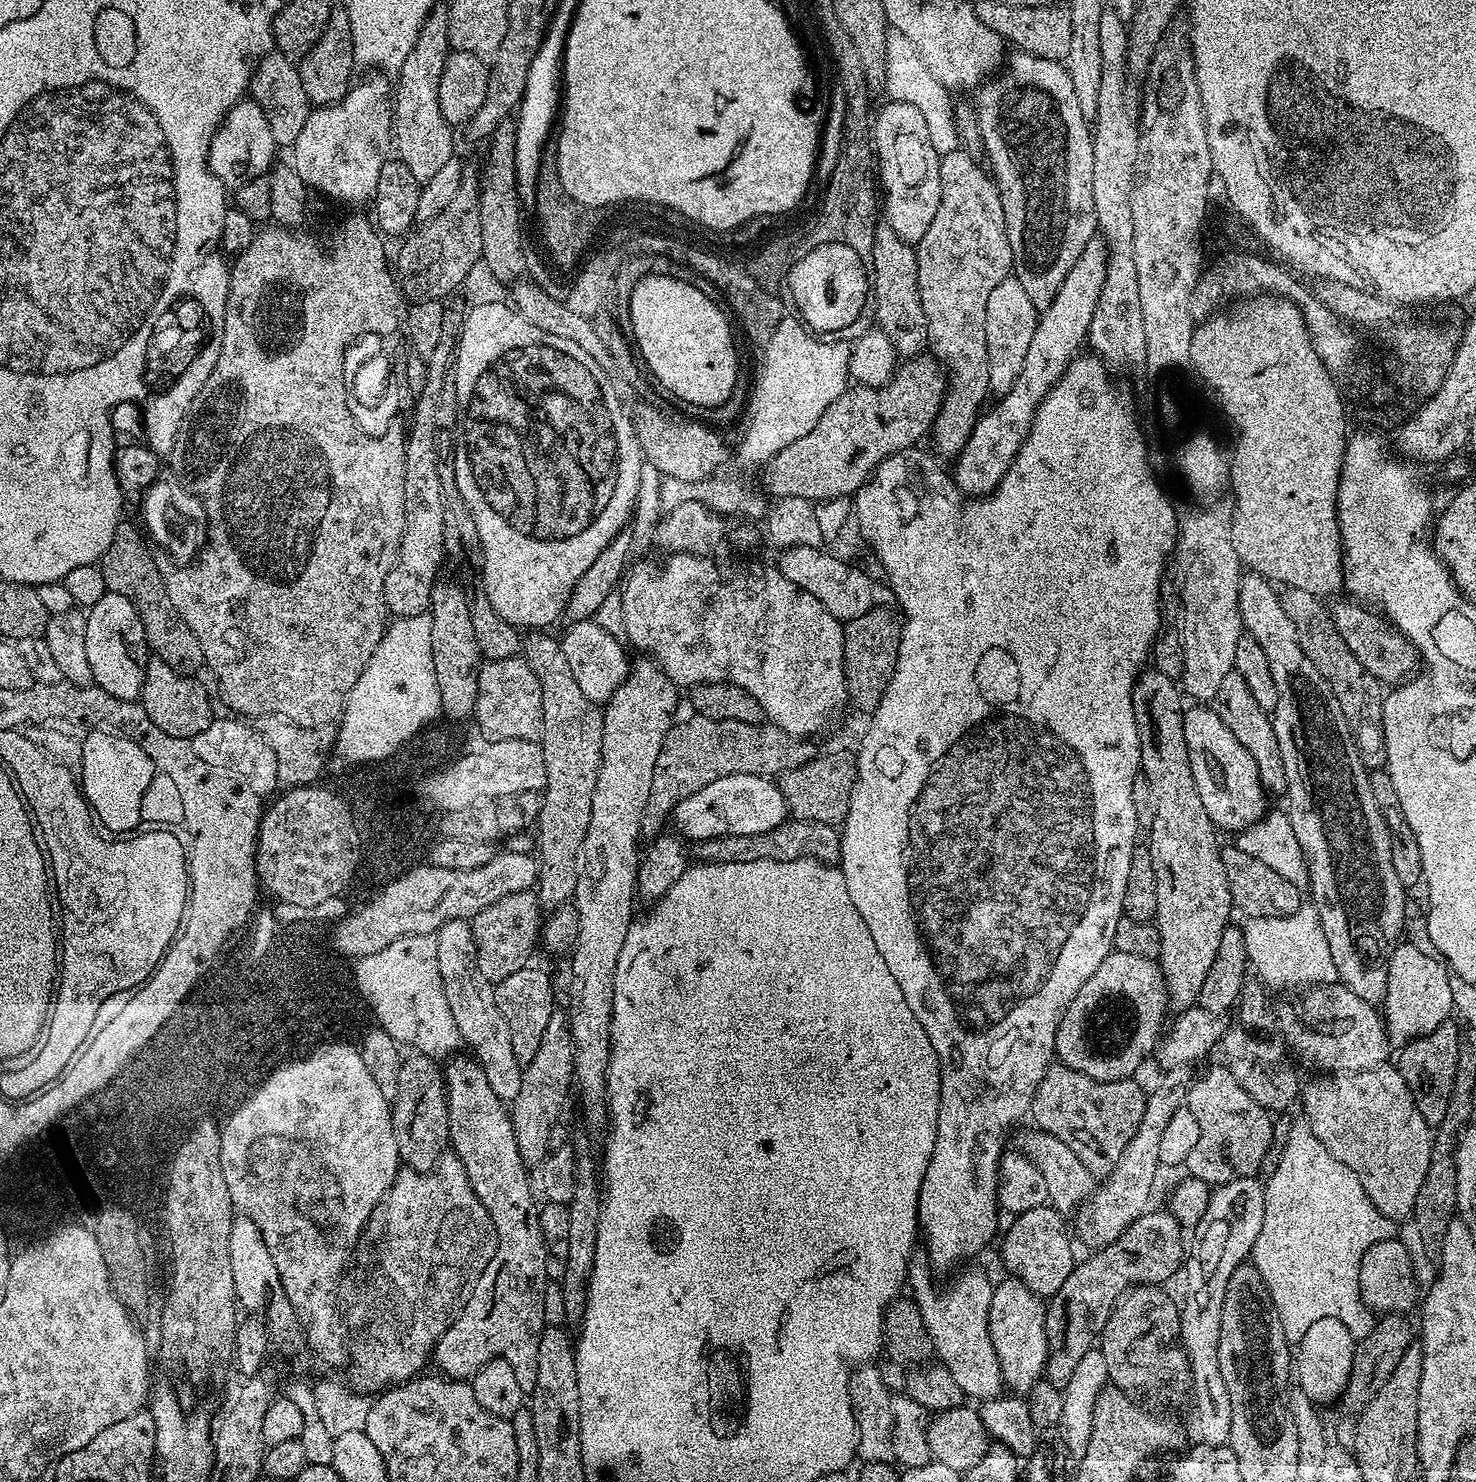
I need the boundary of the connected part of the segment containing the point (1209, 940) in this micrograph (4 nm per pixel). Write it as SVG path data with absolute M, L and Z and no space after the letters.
M1155 670L1141 672L1132 691L1134 718L1138 722L1140 735L1140 772L1150 782L1154 798L1158 798L1154 826L1147 833L1146 840L1146 847L1154 862L1154 878L1158 878L1158 910L1154 921L1160 935L1158 963L1168 987L1168 1003L1176 1010L1188 1009L1197 1003L1202 982L1206 982L1206 974L1218 954L1218 942L1222 942L1222 934L1231 921L1228 919L1234 913L1230 882L1226 882L1226 866L1220 856L1222 844L1216 841L1218 829L1202 806L1190 766L1184 729L1186 703L1183 699L1185 697L1177 681Z

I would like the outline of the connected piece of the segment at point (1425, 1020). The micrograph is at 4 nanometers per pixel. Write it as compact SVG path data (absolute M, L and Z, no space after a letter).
M1399 943L1389 955L1387 992L1382 1005L1388 1043L1396 1050L1447 1023L1454 1010L1447 965L1433 953L1430 955L1414 944L1404 943Z

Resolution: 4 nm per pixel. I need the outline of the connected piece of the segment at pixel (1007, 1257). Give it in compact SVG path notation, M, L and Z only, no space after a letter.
M1048 1204L1034 1206L1034 1210L1021 1212L1013 1220L1016 1221L1009 1226L1004 1236L1000 1256L1015 1279L1021 1280L1036 1296L1050 1298L1059 1290L1062 1282L1070 1278L1072 1269L1078 1263L1078 1256L1072 1253L1073 1237L1069 1225L1067 1228L1064 1225L1065 1217Z

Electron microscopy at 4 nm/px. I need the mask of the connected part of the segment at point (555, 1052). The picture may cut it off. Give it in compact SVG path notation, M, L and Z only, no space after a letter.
M553 1011L542 1034L538 1053L534 1054L528 1065L523 1067L520 1089L511 1101L510 1115L518 1143L518 1152L522 1162L529 1170L539 1169L550 1148L548 1141L552 1128L561 1121L561 1114L566 1106L575 1077L575 1048L572 1033L569 1030L567 1013Z

